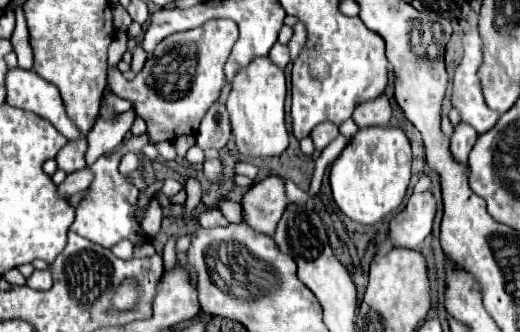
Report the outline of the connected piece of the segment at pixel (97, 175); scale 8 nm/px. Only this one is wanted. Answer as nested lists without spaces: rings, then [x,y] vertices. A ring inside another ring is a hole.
[[[146,133],[139,136],[133,136],[126,144],[121,145],[111,155],[102,155],[90,169],[94,173],[94,181],[90,185],[90,195],[76,207],[76,219],[72,223],[72,231],[76,231],[78,235],[86,237],[88,241],[94,241],[106,249],[112,249],[116,243],[120,243],[122,239],[128,239],[132,243],[142,243],[146,241],[146,235],[142,231],[142,227],[136,223],[136,209],[138,209],[138,189],[134,185],[130,185],[128,181],[124,181],[124,177],[120,177],[119,163],[121,157],[126,152],[135,152],[138,154],[142,148],[149,144],[150,140]]]

